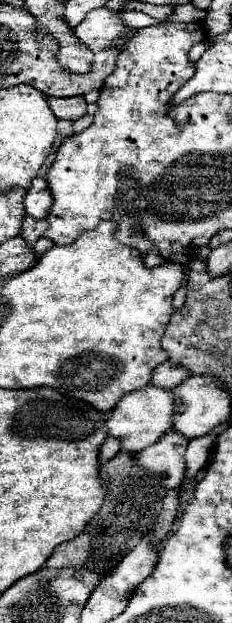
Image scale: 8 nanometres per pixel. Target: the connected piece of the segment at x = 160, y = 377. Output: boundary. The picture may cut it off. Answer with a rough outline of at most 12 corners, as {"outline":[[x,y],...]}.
{"outline":[[171,360],[155,368],[151,384],[171,390],[189,378],[185,366]]}

